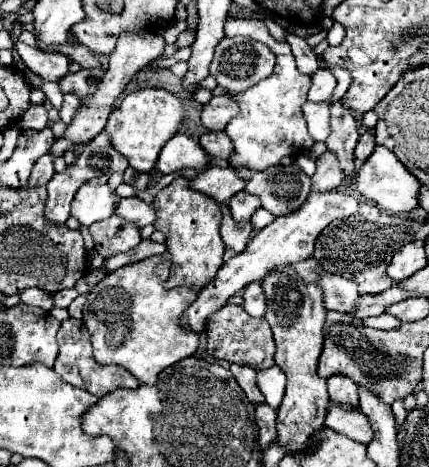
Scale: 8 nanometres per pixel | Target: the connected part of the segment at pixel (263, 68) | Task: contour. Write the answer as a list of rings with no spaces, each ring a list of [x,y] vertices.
[[[225,37],[215,49],[215,57],[211,63],[211,77],[215,77],[221,87],[229,89],[229,93],[241,93],[251,85],[267,79],[273,73],[273,67],[275,67],[275,55],[263,43],[253,41],[249,37]]]

